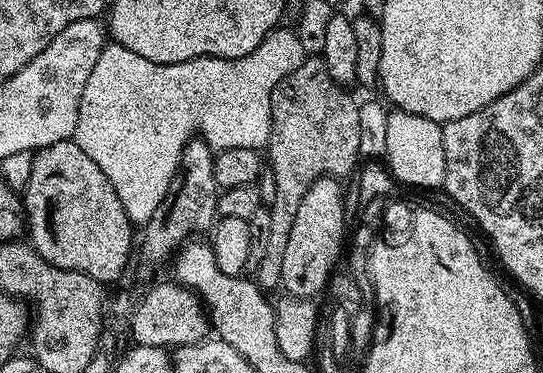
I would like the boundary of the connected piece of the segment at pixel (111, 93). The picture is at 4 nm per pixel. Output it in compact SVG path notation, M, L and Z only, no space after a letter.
M110 42L105 46L95 69L91 69L91 77L87 77L75 136L79 149L107 173L107 181L115 185L125 212L137 225L151 222L155 209L159 209L170 192L171 181L181 166L183 149L193 138L189 127L197 119L197 91L201 91L201 67L177 67L174 63L153 67L154 63L147 61L147 57L139 57L139 53L131 53L122 43Z

